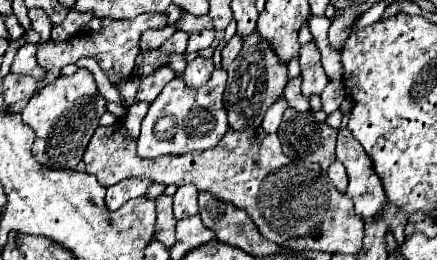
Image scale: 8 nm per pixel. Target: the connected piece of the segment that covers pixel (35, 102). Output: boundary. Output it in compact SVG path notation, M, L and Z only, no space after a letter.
M78 69L74 75L60 75L56 83L36 91L22 111L24 125L36 133L32 155L48 169L74 169L84 155L84 149L98 127L98 119L106 111L106 101L98 93L94 77L88 69Z

